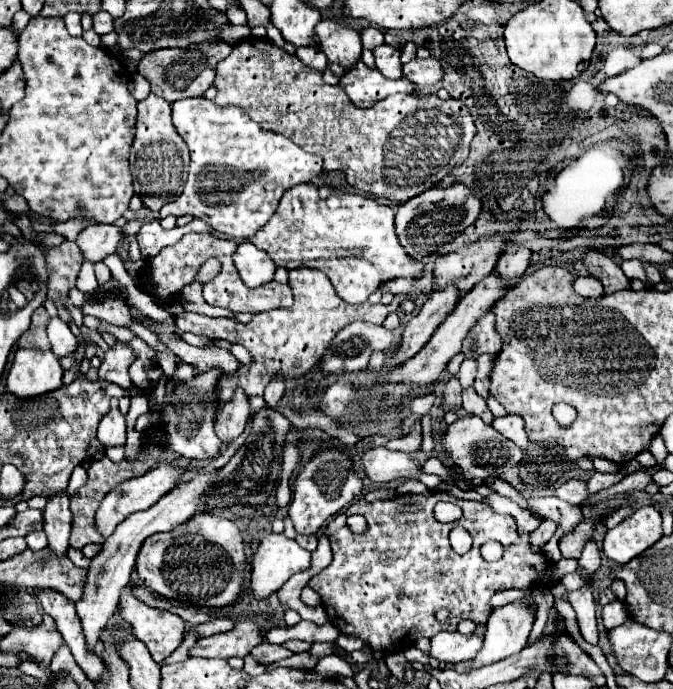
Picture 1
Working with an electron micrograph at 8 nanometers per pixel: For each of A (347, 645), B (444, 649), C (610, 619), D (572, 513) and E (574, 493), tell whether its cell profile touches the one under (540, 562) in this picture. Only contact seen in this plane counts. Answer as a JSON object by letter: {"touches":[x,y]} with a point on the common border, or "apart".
{"A":{"touches":[355,636]},"B":{"touches":[441,631]},"C":"apart","D":{"touches":[546,557]},"E":"apart"}

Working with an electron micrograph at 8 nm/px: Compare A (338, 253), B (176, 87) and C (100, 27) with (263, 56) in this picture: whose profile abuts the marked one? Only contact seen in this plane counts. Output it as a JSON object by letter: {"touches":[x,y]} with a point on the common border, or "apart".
{"A":{"touches":[368,196]},"B":{"touches":[219,61]},"C":"apart"}

